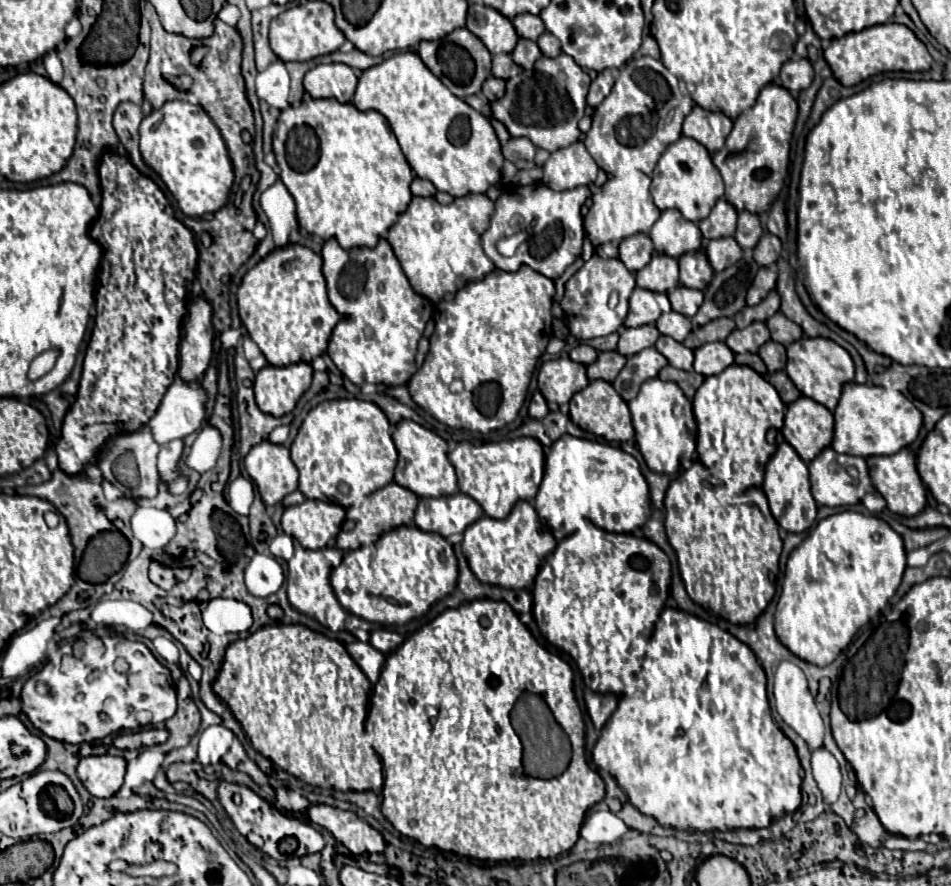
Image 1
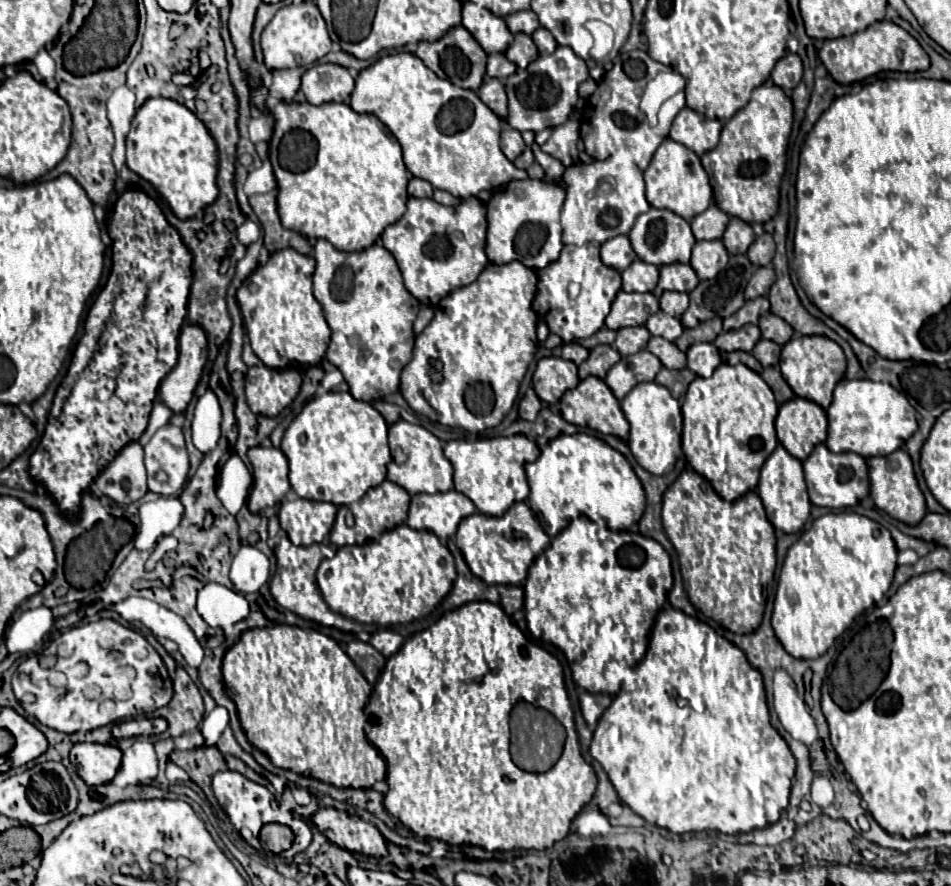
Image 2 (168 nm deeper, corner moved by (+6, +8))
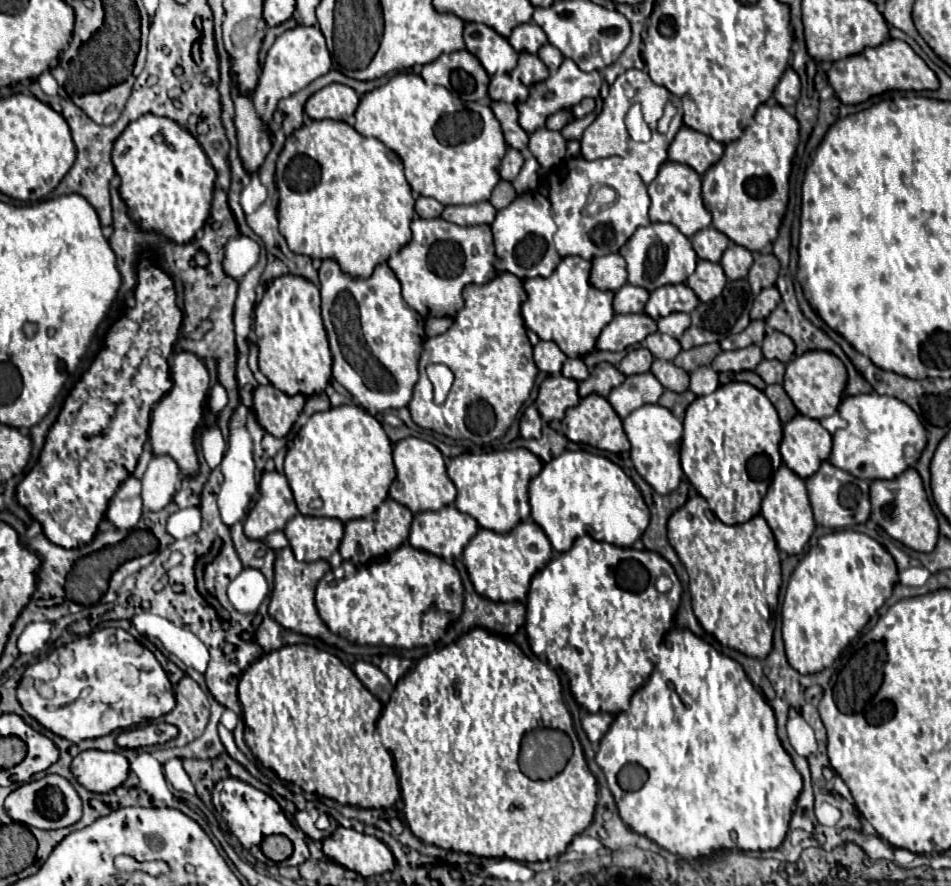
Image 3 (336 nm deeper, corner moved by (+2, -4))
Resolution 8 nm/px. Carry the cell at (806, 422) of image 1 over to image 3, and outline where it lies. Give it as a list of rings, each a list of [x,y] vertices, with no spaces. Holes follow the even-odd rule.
[[[797,414],[783,426],[781,456],[797,476],[809,478],[831,454],[831,434],[819,420]]]

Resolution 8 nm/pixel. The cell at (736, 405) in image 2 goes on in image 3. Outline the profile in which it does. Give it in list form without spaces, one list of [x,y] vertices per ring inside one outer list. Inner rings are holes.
[[[729,382],[719,386],[713,394],[695,398],[685,412],[683,424],[685,432],[679,449],[683,472],[695,490],[707,500],[717,518],[725,524],[743,524],[759,514],[759,504],[771,484],[771,474],[781,466],[779,447],[783,424],[769,398],[747,382]]]

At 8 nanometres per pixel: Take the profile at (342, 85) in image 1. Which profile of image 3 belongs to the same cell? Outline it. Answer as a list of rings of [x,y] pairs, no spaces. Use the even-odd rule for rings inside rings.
[[[329,84],[317,90],[305,104],[305,112],[313,120],[347,120],[353,116],[359,104],[359,96],[353,88],[345,84]]]

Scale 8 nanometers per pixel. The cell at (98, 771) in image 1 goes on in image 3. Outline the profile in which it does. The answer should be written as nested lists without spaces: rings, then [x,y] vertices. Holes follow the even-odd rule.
[[[85,750],[71,762],[75,780],[89,792],[105,794],[121,786],[129,774],[129,762],[119,752]]]

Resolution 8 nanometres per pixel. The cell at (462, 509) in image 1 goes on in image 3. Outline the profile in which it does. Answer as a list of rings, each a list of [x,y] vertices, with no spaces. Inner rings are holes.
[[[443,506],[441,510],[425,510],[413,516],[409,544],[417,550],[425,550],[447,562],[453,562],[463,554],[465,544],[475,536],[477,530],[479,530],[479,524],[475,518],[471,518],[465,512],[459,512],[455,506]]]

